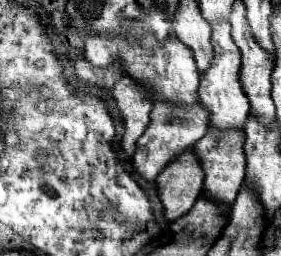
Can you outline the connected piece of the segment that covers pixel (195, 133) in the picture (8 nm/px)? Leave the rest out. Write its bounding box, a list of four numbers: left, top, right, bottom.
[133,102,207,182]

